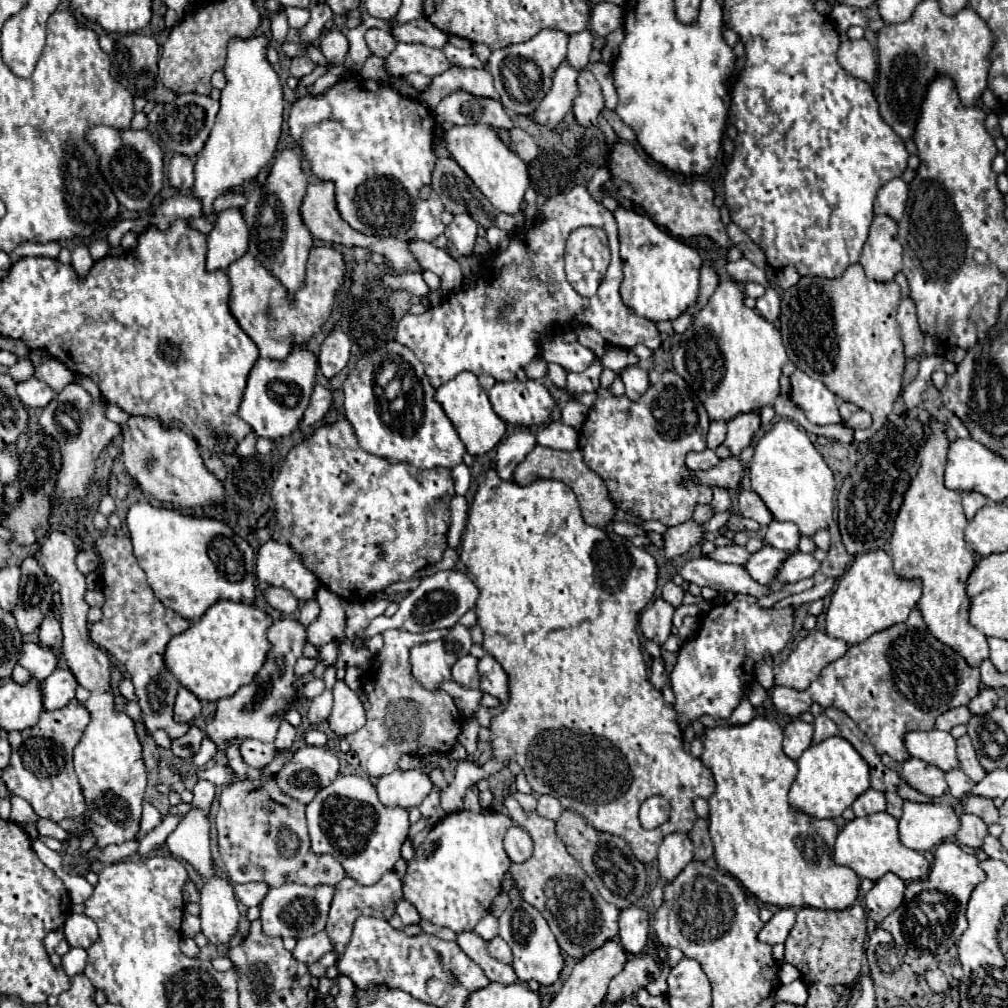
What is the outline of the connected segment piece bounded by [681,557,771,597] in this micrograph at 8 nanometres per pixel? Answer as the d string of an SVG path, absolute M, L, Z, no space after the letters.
M709 557L687 561L687 565L681 569L681 577L689 583L695 583L699 587L711 587L715 591L733 591L751 597L765 597L771 593L767 585L753 581L753 577L745 573L743 565L727 565Z

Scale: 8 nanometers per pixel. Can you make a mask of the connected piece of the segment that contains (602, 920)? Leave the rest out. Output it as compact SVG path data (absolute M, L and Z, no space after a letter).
M505 799L505 807L515 825L523 827L533 839L533 855L521 865L511 865L509 873L515 879L515 887L523 901L533 905L549 923L561 951L573 959L581 959L619 933L617 919L619 909L609 905L593 885L593 879L581 869L579 861L569 855L565 843L555 833L555 821L539 817L537 813L527 813L513 799Z

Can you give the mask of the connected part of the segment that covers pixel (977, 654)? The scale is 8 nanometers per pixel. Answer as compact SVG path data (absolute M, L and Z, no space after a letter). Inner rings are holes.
M935 417L931 419L929 427L931 435L917 451L917 477L913 477L909 483L893 523L891 557L897 575L905 579L919 577L923 581L923 597L919 599L919 609L933 637L955 649L961 657L967 659L969 665L979 665L989 657L989 647L987 637L969 623L971 599L965 585L975 569L975 559L963 539L967 517L961 507L961 493L943 485L945 459L951 445L947 427Z

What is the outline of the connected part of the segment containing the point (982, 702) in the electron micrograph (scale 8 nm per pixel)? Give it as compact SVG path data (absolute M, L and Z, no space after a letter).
M983 687L981 691L979 691L979 695L977 697L973 697L973 701L969 703L969 711L973 713L973 715L985 715L985 713L989 713L995 705L997 705L997 693L993 691L993 689L989 689L989 687Z

